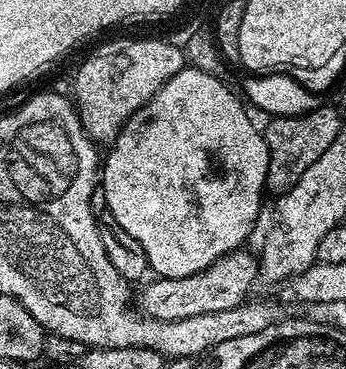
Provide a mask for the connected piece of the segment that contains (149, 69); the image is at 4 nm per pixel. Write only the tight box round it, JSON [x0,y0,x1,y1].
[72,37,186,147]

